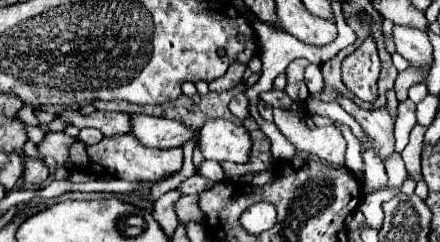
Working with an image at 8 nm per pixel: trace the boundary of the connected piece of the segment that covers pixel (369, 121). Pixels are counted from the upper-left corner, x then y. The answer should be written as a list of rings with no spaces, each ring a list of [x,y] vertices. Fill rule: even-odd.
[[[335,92],[335,98],[337,102],[363,126],[365,134],[373,138],[377,150],[379,150],[379,156],[385,160],[391,152],[395,152],[393,144],[395,144],[395,138],[393,138],[393,116],[389,114],[387,106],[385,108],[377,108],[377,110],[365,110],[365,108],[359,108],[351,98],[345,98],[341,92]]]

